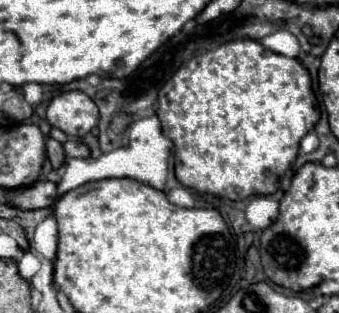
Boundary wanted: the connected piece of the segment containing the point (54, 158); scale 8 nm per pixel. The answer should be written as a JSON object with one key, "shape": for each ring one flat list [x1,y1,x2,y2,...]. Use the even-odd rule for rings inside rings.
{"shape":[[47,139,47,157,51,159,51,165,53,169,59,169,65,161,65,151,63,151,63,145,55,139]]}

